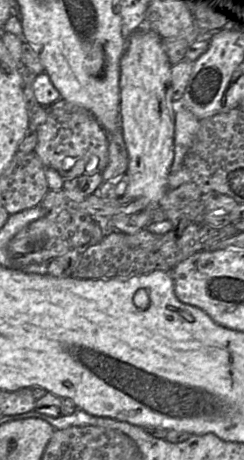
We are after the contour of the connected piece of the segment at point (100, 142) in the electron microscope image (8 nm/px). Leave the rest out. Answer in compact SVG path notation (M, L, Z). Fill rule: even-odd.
M60 98L49 106L38 106L29 116L29 128L36 131L35 153L45 168L56 170L64 180L102 173L109 163L107 132L84 107Z

